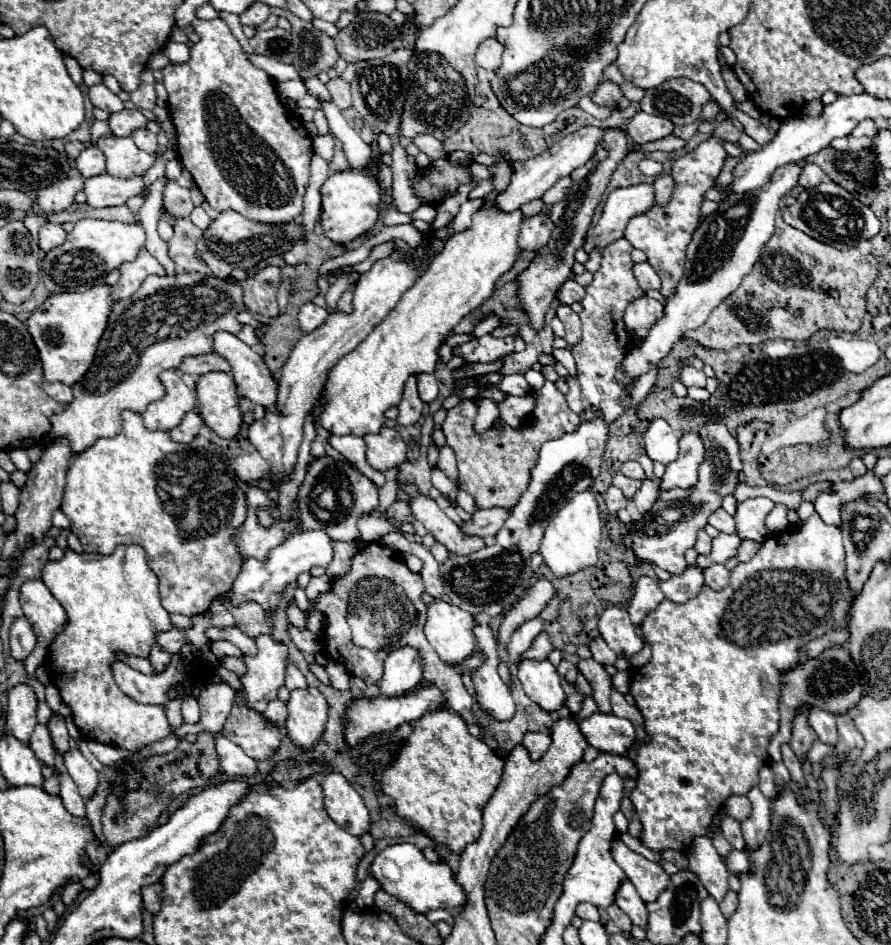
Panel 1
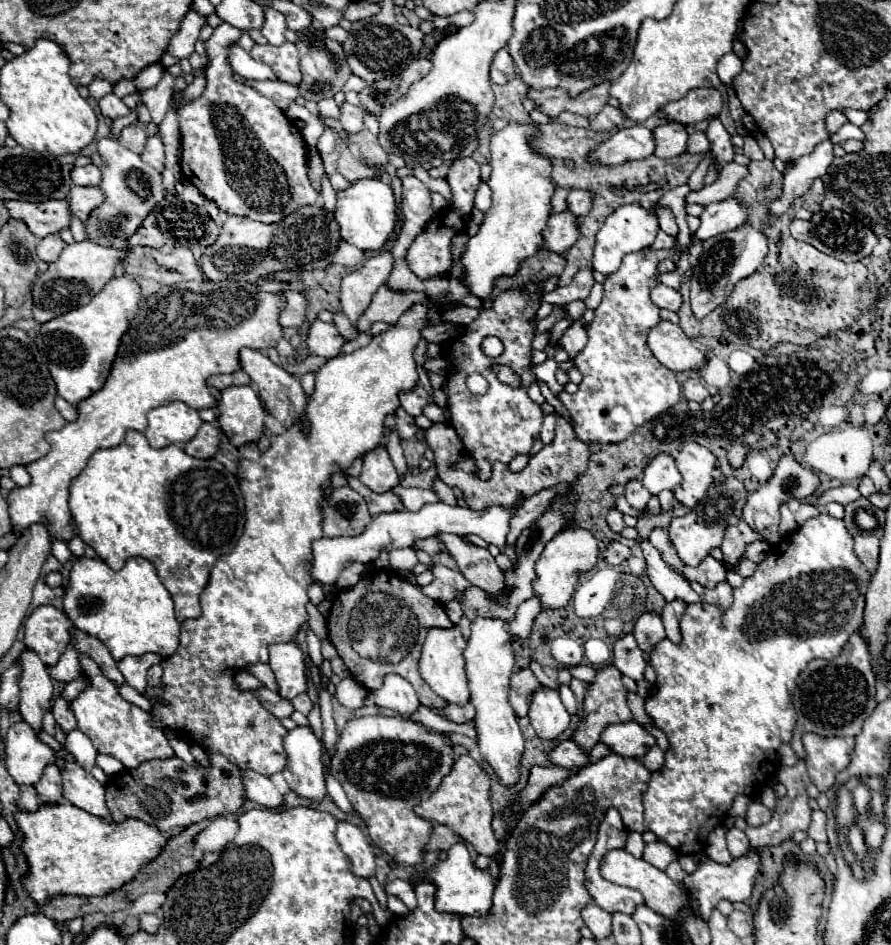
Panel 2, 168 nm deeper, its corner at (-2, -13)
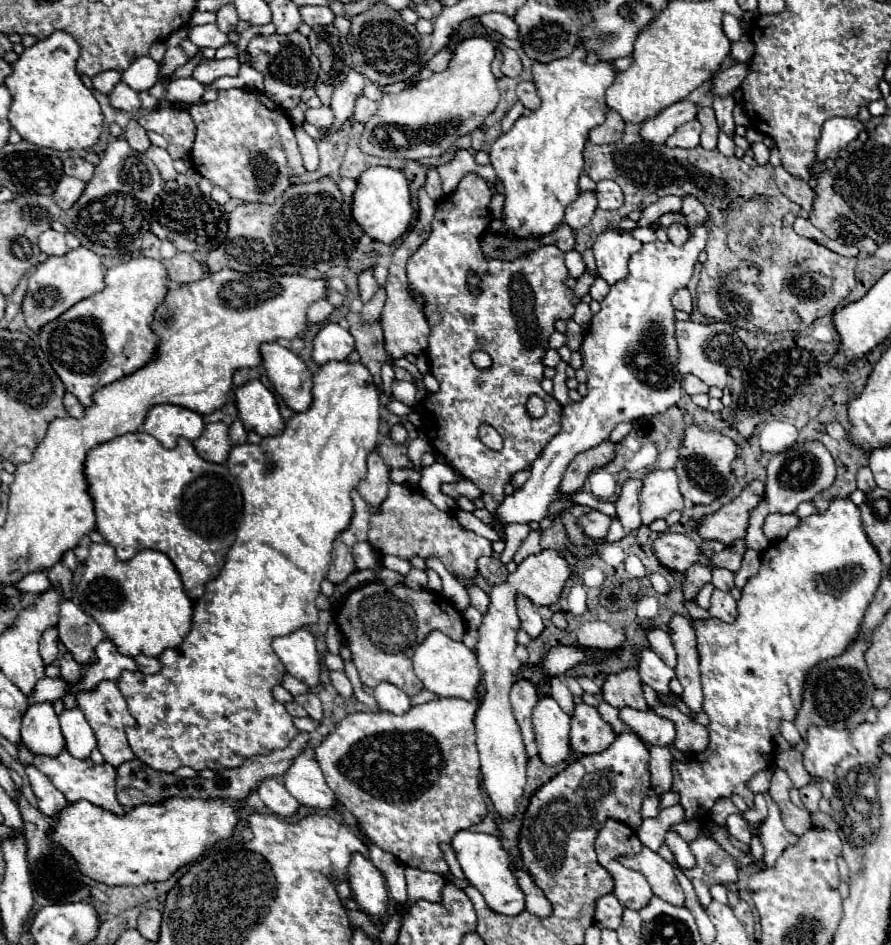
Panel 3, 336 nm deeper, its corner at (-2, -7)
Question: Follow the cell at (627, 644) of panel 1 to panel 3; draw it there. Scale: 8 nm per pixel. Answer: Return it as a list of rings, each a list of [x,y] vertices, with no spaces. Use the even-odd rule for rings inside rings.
[[[640,651],[640,677],[646,685],[650,685],[654,691],[658,691],[660,695],[666,695],[666,697],[678,697],[670,691],[670,681],[676,679],[676,673],[674,669],[670,669],[668,665],[664,665],[660,661],[660,657],[652,651]]]

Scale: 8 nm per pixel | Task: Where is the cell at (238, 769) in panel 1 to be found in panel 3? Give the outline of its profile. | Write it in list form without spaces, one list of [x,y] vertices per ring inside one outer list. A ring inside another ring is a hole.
[[[264,779],[258,787],[258,795],[264,805],[280,817],[292,817],[300,809],[300,803],[286,791],[280,779]]]

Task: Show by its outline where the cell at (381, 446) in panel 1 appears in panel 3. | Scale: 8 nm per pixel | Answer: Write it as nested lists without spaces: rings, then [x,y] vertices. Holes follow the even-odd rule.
[[[378,453],[368,455],[368,475],[360,481],[358,493],[362,499],[372,507],[378,509],[380,503],[388,495],[388,483],[390,483],[390,469],[384,465],[384,461],[378,457]]]

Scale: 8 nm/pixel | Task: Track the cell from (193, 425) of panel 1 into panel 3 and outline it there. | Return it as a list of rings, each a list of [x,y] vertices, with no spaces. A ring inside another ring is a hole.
[[[222,421],[208,423],[202,435],[194,441],[194,447],[202,459],[208,459],[210,463],[226,463],[228,453],[230,453],[228,427]]]

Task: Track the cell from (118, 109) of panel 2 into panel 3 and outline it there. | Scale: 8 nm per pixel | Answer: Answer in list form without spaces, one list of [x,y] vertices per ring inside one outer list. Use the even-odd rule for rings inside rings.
[[[118,83],[108,97],[110,97],[110,105],[120,111],[138,111],[142,107],[138,91],[130,89],[126,83]]]

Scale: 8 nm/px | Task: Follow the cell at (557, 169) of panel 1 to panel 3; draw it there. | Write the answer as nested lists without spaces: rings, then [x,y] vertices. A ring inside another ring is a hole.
[[[688,99],[678,101],[666,107],[662,113],[658,113],[654,119],[648,119],[646,123],[642,123],[640,135],[652,143],[664,143],[680,125],[696,119],[696,113],[698,113],[696,103]]]

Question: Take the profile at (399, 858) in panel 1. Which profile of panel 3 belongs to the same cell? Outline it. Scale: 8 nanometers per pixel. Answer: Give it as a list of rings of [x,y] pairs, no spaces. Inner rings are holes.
[[[458,831],[452,839],[452,849],[456,851],[456,857],[464,869],[466,879],[484,895],[484,899],[488,901],[488,907],[504,915],[518,915],[520,911],[524,911],[524,893],[520,891],[518,879],[516,879],[518,865],[512,853],[504,849],[500,837],[490,833]]]

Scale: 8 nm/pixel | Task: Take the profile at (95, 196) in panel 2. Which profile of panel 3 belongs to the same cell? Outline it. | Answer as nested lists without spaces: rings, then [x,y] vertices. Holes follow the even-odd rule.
[[[64,175],[54,189],[54,201],[66,211],[68,207],[72,207],[72,203],[76,203],[76,199],[80,197],[80,191],[84,191],[84,187],[86,187],[84,181]]]

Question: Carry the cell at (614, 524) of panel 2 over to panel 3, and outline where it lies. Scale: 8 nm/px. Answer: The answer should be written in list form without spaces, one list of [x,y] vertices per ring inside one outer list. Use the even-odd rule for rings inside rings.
[[[590,511],[590,513],[586,513],[586,515],[582,515],[578,519],[578,527],[580,527],[580,531],[586,537],[590,537],[590,539],[602,539],[608,533],[610,521],[612,521],[612,517],[604,515],[600,511]]]

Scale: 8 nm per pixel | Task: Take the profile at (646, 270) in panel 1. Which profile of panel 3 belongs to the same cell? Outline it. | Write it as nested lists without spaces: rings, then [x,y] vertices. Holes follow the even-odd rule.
[[[680,289],[680,291],[672,297],[672,305],[674,305],[678,311],[690,313],[690,311],[692,311],[692,295],[688,295],[688,289]]]

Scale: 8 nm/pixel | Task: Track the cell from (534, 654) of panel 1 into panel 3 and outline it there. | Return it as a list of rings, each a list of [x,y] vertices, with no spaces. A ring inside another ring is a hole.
[[[524,679],[516,681],[512,685],[512,691],[510,691],[510,701],[512,701],[514,717],[516,717],[518,725],[520,725],[528,759],[538,755],[536,741],[534,741],[534,731],[532,731],[532,709],[534,709],[534,705],[540,699],[538,695],[540,695],[538,685],[534,681],[524,681]]]

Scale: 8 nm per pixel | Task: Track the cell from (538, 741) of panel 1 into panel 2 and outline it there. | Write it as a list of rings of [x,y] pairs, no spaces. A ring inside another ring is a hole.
[[[562,741],[558,747],[554,747],[552,751],[546,753],[548,759],[554,763],[554,765],[560,765],[560,767],[568,767],[568,769],[574,769],[574,767],[582,767],[582,765],[588,765],[588,757],[582,753],[582,749],[572,743],[572,741]]]

